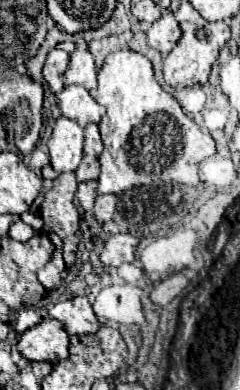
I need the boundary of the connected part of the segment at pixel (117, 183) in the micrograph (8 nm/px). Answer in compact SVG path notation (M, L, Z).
M128 48L108 54L98 70L96 102L106 108L106 116L98 124L104 152L98 158L100 178L96 194L118 196L136 186L162 182L198 184L198 164L216 152L214 140L160 88L148 58Z

